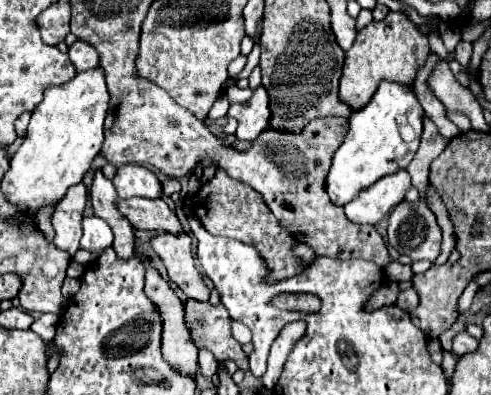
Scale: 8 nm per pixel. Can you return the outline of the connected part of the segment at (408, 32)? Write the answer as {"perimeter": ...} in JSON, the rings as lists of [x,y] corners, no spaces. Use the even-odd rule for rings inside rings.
{"perimeter":[[[389,12],[385,20],[371,22],[357,32],[353,46],[345,52],[343,76],[339,86],[339,96],[353,110],[363,108],[375,94],[381,80],[411,84],[415,78],[415,68],[423,64],[429,54],[427,36],[419,30],[415,22],[409,20],[405,12]]]}

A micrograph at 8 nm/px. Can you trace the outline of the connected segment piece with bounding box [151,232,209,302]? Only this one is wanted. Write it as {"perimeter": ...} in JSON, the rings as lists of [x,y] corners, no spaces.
{"perimeter":[[[169,232],[157,234],[151,240],[155,252],[165,262],[169,278],[189,296],[201,302],[209,300],[209,288],[203,282],[203,276],[195,268],[195,260],[191,254],[191,238],[187,234],[173,236]]]}

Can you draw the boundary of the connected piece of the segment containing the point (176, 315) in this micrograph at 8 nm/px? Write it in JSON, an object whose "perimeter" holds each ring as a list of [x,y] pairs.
{"perimeter":[[[135,250],[135,254],[145,264],[145,294],[149,296],[149,300],[153,300],[153,304],[157,304],[157,312],[161,312],[161,326],[163,326],[161,354],[165,356],[167,364],[171,364],[171,368],[177,368],[177,372],[185,372],[185,376],[197,378],[197,368],[199,368],[197,366],[197,348],[193,346],[189,330],[187,330],[185,320],[183,320],[183,302],[177,298],[173,288],[163,280],[163,276],[155,268],[155,264],[139,250]]]}

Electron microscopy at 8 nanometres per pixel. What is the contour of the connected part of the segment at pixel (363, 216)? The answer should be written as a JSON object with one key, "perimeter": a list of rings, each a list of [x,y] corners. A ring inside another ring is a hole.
{"perimeter":[[[407,170],[385,176],[385,180],[377,180],[373,188],[365,188],[353,204],[345,204],[345,214],[357,224],[375,224],[405,200],[409,188],[411,180]]]}

